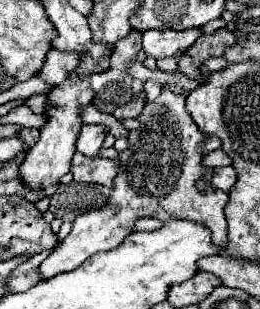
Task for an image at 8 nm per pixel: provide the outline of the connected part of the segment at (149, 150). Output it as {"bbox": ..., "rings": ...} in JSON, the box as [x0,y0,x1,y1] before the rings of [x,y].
{"bbox":[43,88,227,278],"rings":[[[163,88],[159,98],[145,104],[137,120],[141,128],[129,130],[129,148],[119,154],[121,168],[113,180],[113,190],[107,204],[103,208],[83,212],[75,218],[71,234],[43,260],[43,278],[69,272],[97,252],[113,250],[125,240],[125,236],[133,232],[135,220],[147,216],[161,222],[169,222],[169,218],[199,222],[213,232],[213,244],[221,248],[227,246],[227,222],[223,214],[227,194],[215,190],[211,184],[207,190],[197,188],[199,180],[211,180],[213,168],[203,166],[201,144],[207,136],[197,128],[191,114],[187,112],[185,96]]]}

